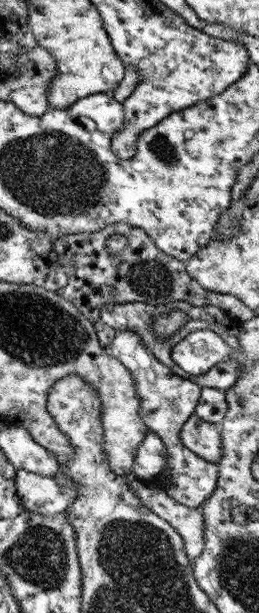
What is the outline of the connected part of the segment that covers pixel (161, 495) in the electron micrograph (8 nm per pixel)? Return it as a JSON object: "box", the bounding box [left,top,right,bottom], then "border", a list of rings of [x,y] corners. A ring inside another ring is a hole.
{"box":[128,478,204,563],"border":[[[135,478],[128,484],[140,501],[159,518],[166,520],[181,536],[184,551],[191,563],[202,553],[204,547],[204,518],[197,509],[175,502],[159,486]]]}

